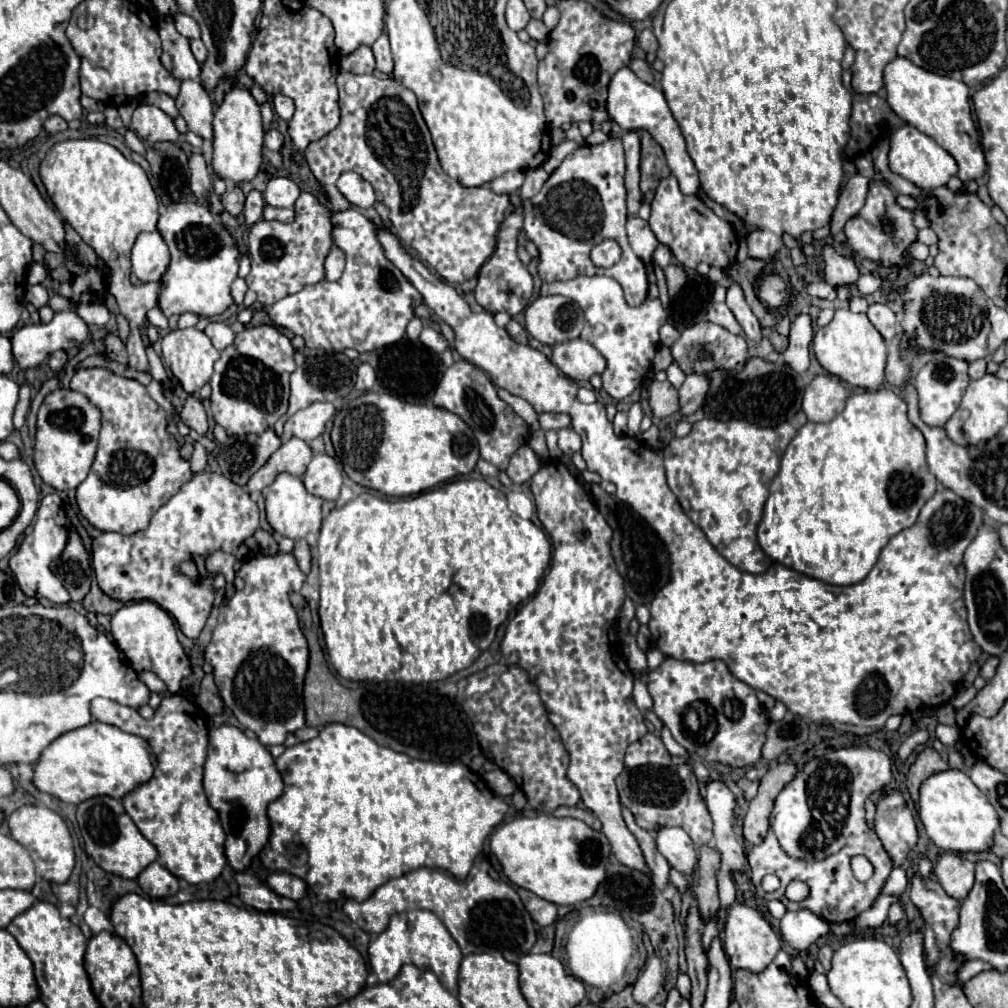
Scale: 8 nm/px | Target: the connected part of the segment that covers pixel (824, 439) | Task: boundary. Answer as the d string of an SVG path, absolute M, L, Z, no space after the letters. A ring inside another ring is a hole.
M879 388L875 392L853 394L847 400L845 410L841 414L837 414L831 422L825 422L825 424L807 422L807 424L803 424L797 430L797 434L791 440L791 444L787 446L787 450L783 454L783 460L781 460L781 470L773 478L773 482L769 486L769 492L771 492L771 496L769 496L769 500L765 504L763 520L761 520L759 530L757 530L757 538L759 538L759 544L761 544L763 552L769 558L781 562L783 566L791 566L791 568L795 568L797 572L801 572L805 576L811 576L811 578L817 578L817 580L823 580L823 582L835 584L835 586L849 586L849 584L861 582L871 572L871 568L875 566L881 550L887 546L887 542L895 534L899 534L901 530L905 530L911 524L915 524L915 520L917 520L919 510L923 508L923 504L937 492L937 480L927 470L923 434L907 420L907 404L903 404L903 398L897 396L891 388Z

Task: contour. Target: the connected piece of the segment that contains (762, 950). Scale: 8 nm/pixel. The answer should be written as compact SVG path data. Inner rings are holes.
M735 904L727 912L727 924L725 924L725 932L723 932L723 948L725 948L725 954L733 968L745 968L749 972L759 974L773 962L773 958L781 950L781 938L777 932L773 932L769 922L757 910L743 906L743 904Z

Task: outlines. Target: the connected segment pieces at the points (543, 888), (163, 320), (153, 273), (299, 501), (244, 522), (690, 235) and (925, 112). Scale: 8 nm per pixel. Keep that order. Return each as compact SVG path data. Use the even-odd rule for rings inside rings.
M537 814L535 817L517 817L513 822L501 824L491 836L491 852L499 858L505 876L515 886L531 890L553 904L579 904L591 898L599 884L605 880L605 864L609 862L611 846L603 832L589 828L581 820Z
M155 306L153 310L149 310L149 312L147 312L147 318L149 318L149 320L151 320L151 324L153 324L153 326L157 326L157 328L163 328L163 330L167 330L167 328L169 328L167 316L165 316L157 306Z
M141 232L133 244L133 274L141 282L159 282L161 276L167 272L169 266L169 248L159 234L155 232Z
M279 474L275 478L275 482L269 486L267 496L265 496L267 522L281 536L287 536L287 538L293 538L293 540L305 540L305 538L315 536L321 528L321 504L323 504L323 500L319 500L317 496L311 496L303 488L301 478Z
M199 472L153 514L147 530L131 536L105 532L93 540L91 554L97 584L109 598L119 602L155 602L175 618L187 638L197 638L213 608L215 574L193 582L175 566L191 560L193 554L207 558L217 550L235 552L257 530L259 508L247 490L231 484L231 480L217 472Z
M667 176L661 180L655 198L651 202L651 218L649 226L659 242L667 244L677 258L677 262L685 268L695 268L699 262L705 262L715 268L727 268L735 262L737 254L737 238L733 226L719 216L713 214L699 198L683 196L679 192L679 184L675 176Z
M897 56L885 66L883 78L887 88L887 102L893 108L893 112L907 124L915 126L919 132L933 138L941 148L945 148L957 160L957 176L963 182L979 180L987 170L987 162L985 158L981 162L979 130L972 115L972 108L969 108L967 84L961 80L953 80L949 76L927 72L901 56Z

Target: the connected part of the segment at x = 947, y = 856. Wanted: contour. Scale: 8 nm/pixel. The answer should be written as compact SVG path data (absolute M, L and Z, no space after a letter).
M945 852L943 856L939 856L933 870L935 870L939 884L951 898L957 898L957 900L967 898L975 882L975 864L973 862L969 862L967 858L959 854Z

